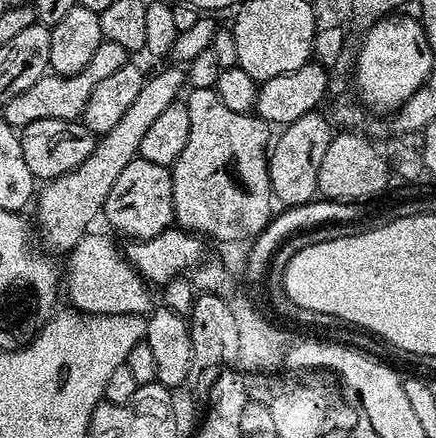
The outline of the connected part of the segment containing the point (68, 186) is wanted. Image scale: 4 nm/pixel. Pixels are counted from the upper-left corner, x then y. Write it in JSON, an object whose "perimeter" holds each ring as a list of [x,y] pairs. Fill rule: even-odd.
{"perimeter":[[[167,65],[167,70],[162,70],[159,74],[154,74],[143,81],[139,95],[136,96],[135,103],[132,108],[128,108],[128,112],[124,112],[123,119],[120,124],[116,124],[116,128],[112,128],[112,132],[101,135],[95,141],[92,156],[88,156],[88,160],[84,160],[84,164],[80,164],[72,172],[68,172],[59,178],[51,178],[45,183],[46,186],[41,187],[40,193],[36,198],[36,206],[38,202],[38,226],[36,222],[36,234],[42,237],[42,242],[47,246],[45,249],[63,250],[69,252],[84,237],[95,224],[94,217],[103,213],[106,201],[108,200],[108,192],[112,192],[112,184],[116,184],[116,180],[120,176],[120,172],[124,172],[124,168],[128,168],[128,164],[134,158],[138,157],[138,149],[140,148],[140,140],[144,140],[144,132],[148,132],[156,119],[164,112],[164,108],[168,108],[174,102],[179,101],[180,95],[183,93],[182,85],[185,87],[188,82],[188,74],[181,65]]]}

